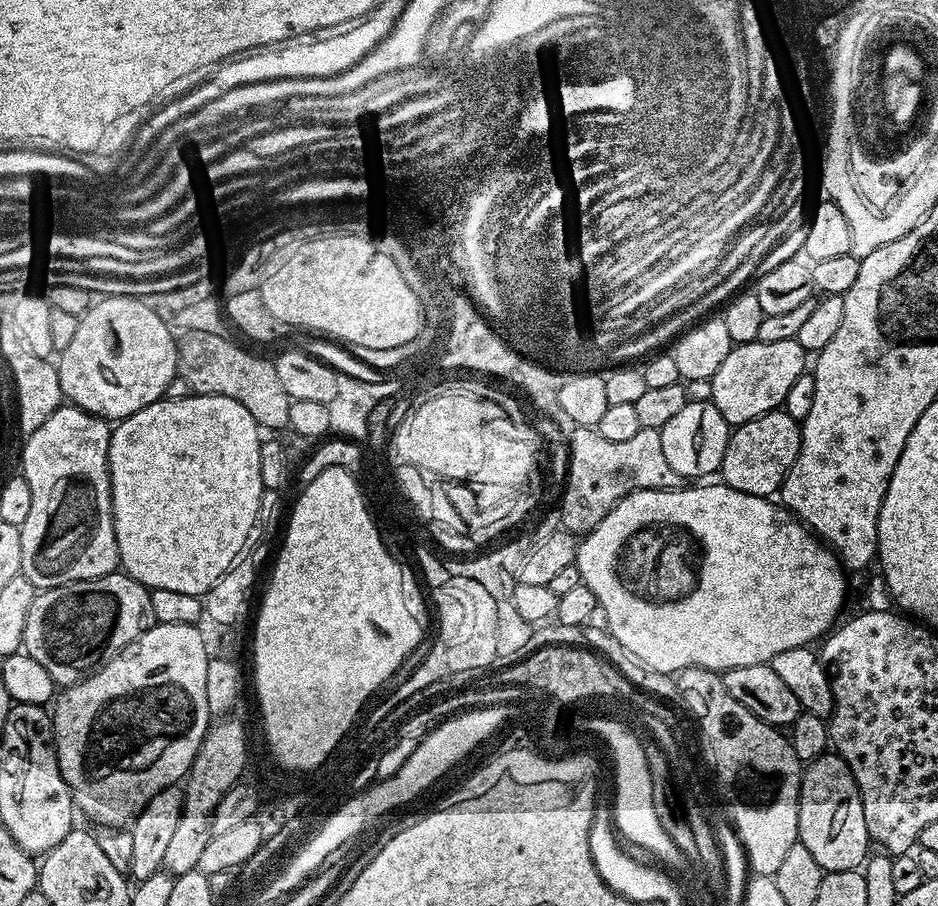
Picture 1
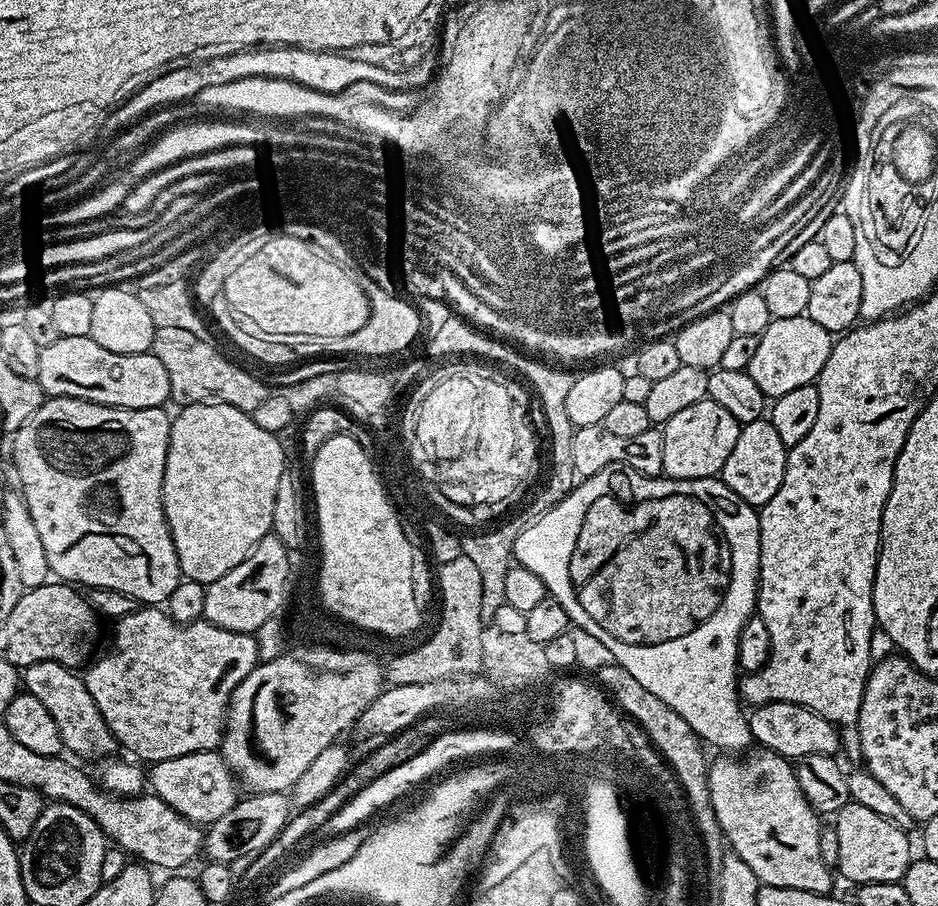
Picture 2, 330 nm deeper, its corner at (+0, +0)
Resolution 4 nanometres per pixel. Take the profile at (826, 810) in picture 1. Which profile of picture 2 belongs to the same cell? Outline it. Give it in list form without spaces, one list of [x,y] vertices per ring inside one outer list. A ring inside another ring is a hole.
[[[851,802],[834,813],[834,826],[838,830],[838,872],[852,886],[903,881],[914,859],[909,833],[905,829],[894,826],[894,822],[882,818],[882,814],[874,814],[874,810],[866,810],[866,806]]]

